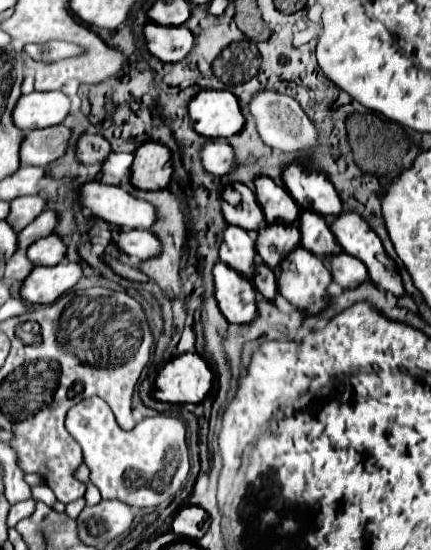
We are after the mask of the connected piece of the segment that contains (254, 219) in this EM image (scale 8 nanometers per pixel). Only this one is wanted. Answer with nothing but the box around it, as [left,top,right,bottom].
[220,182,264,230]

